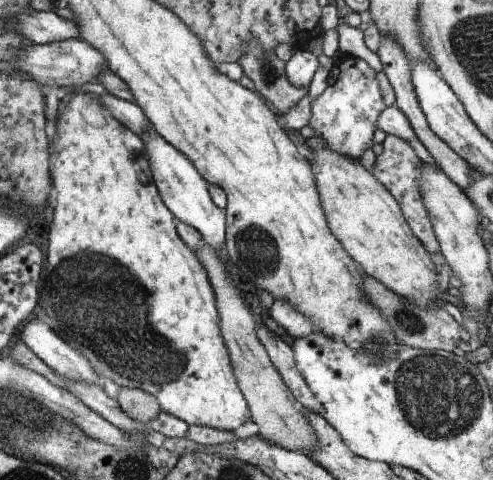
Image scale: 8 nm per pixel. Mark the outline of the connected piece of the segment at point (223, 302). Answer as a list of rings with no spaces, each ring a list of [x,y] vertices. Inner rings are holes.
[[[204,240],[203,244],[194,251],[208,270],[212,285],[215,286],[221,316],[221,332],[231,354],[237,382],[246,396],[251,411],[251,421],[258,426],[258,436],[289,451],[304,453],[307,456],[314,453],[319,449],[319,438],[315,428],[311,425],[304,408],[298,403],[298,399],[291,393],[290,388],[286,386],[280,373],[270,361],[267,347],[258,340],[259,336],[256,336],[256,324],[252,320],[252,314],[244,308],[236,292],[237,288],[230,284],[231,280],[229,276],[226,276],[222,260],[218,260],[216,256],[218,252],[214,252],[214,249]]]

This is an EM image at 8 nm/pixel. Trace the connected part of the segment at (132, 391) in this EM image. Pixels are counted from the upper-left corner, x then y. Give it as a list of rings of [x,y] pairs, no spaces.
[[[120,387],[116,401],[130,418],[147,424],[162,410],[157,398],[141,388]]]

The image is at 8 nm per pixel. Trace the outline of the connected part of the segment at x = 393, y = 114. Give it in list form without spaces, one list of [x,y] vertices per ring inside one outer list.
[[[395,104],[383,110],[377,122],[377,128],[384,130],[387,135],[396,135],[402,140],[405,140],[417,152],[424,164],[434,165],[438,169],[429,150],[420,142],[414,127],[408,121],[407,115]]]

